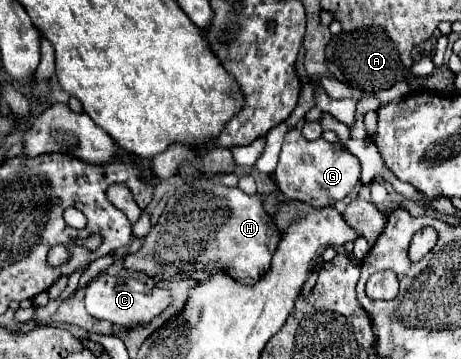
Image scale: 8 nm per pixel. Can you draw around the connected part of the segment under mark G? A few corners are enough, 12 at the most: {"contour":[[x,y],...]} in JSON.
{"contour":[[285,134],[277,190],[313,208],[345,198],[359,160],[323,138]]}

